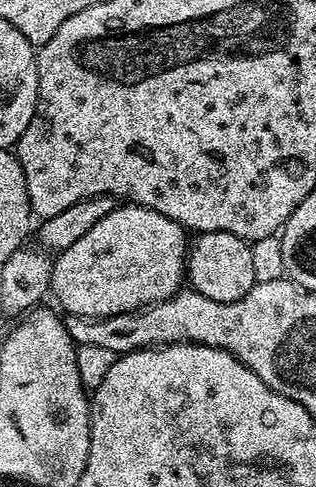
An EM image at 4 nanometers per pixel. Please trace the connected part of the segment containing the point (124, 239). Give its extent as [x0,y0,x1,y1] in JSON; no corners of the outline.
[52,203,187,319]

